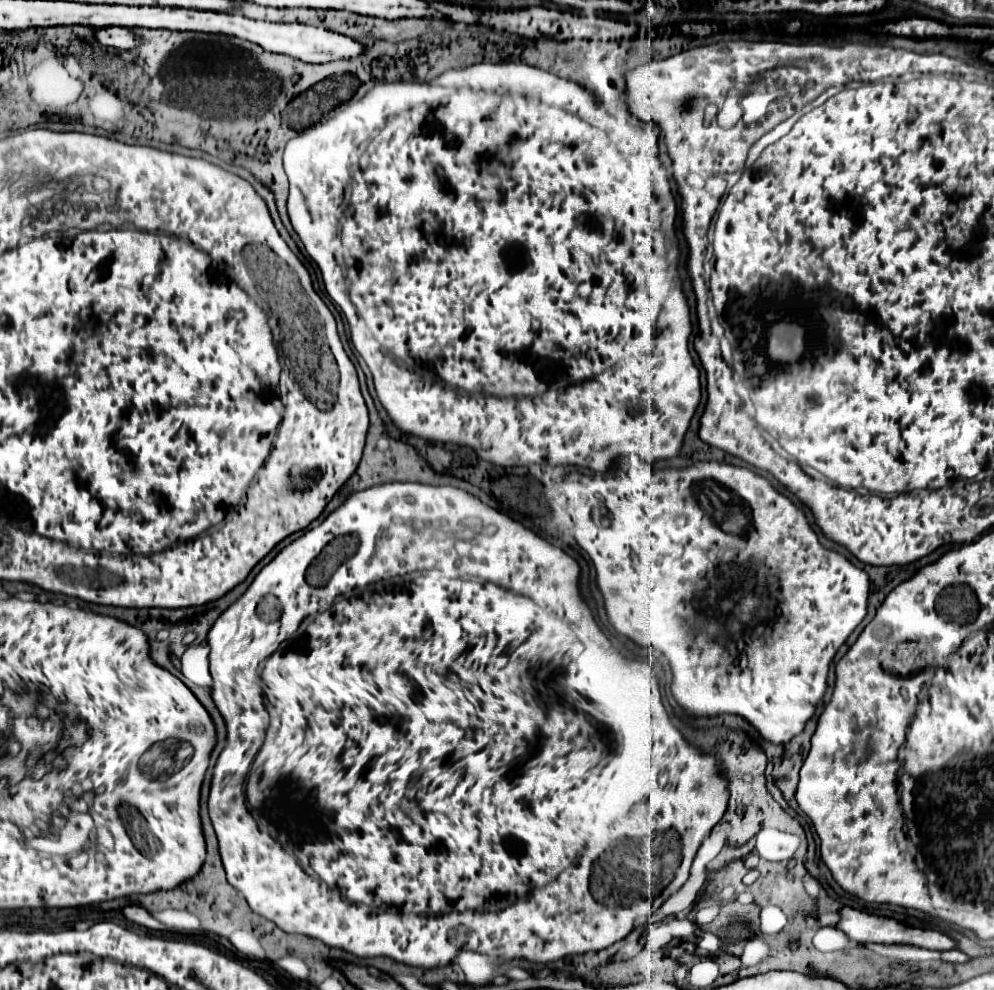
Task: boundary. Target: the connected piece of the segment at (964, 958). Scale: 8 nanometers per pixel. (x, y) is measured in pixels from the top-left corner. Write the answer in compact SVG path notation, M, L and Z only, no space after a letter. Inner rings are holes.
M948 949L940 953L940 959L946 963L968 963L970 957L966 953L962 953L960 949Z

